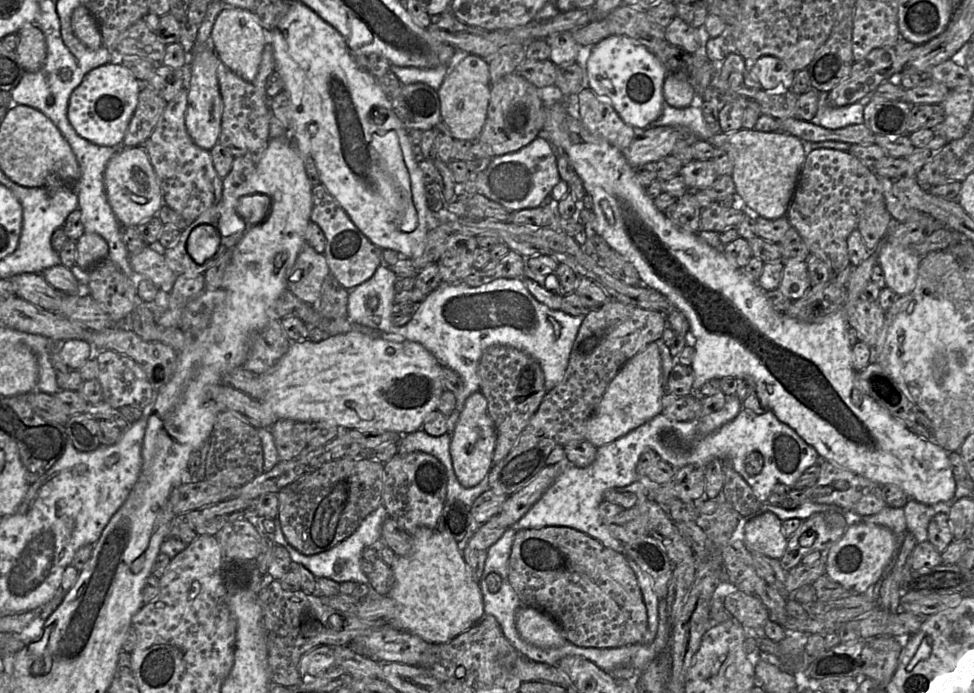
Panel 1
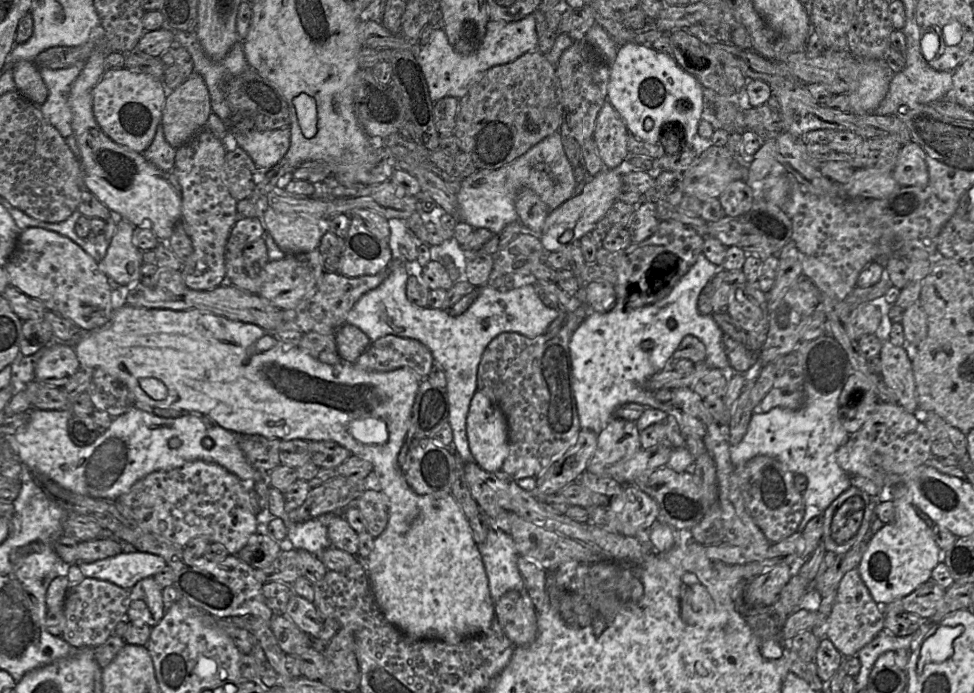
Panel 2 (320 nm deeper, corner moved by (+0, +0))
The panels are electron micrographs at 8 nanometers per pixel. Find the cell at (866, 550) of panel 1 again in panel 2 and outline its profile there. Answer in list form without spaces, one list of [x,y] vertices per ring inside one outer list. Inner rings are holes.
[[[893,489],[894,518],[871,537],[868,547],[857,566],[859,574],[878,604],[901,599],[931,578],[939,562],[945,562],[943,552],[935,542],[932,529],[918,516],[907,489]]]

